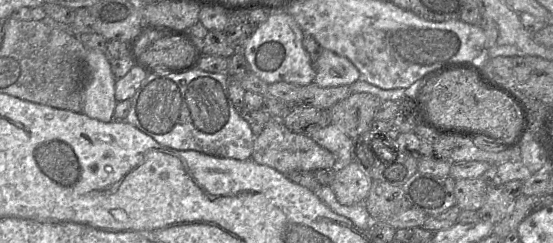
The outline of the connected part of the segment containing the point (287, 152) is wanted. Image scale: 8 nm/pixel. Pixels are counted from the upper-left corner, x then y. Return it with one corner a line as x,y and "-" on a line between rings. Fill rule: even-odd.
270,118
262,131
256,133
250,160
268,166
283,175
297,171
335,169
335,157
331,152
318,145
309,135
290,131
282,122
282,118

